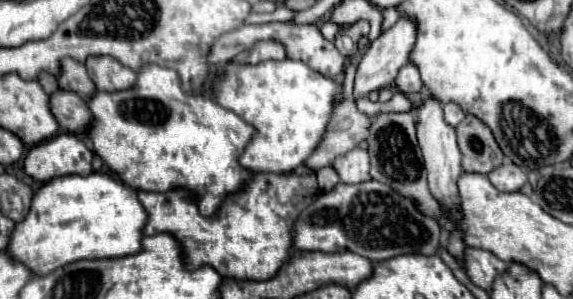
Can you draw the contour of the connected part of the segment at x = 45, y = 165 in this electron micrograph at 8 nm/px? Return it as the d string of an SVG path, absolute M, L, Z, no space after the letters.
M56 135L28 151L24 171L32 179L46 183L62 175L90 175L92 151L76 135Z

